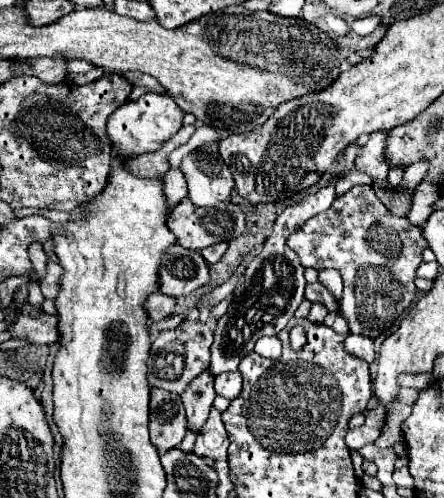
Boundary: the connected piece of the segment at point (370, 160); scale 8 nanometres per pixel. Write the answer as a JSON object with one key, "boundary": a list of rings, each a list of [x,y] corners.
{"boundary":[[[386,132],[370,134],[370,140],[360,148],[356,156],[356,170],[368,174],[372,182],[386,180],[388,176],[388,162],[384,162],[384,138]]]}

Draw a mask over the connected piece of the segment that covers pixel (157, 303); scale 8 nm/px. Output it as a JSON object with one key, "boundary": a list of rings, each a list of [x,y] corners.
{"boundary":[[[154,292],[144,302],[144,310],[146,310],[148,318],[152,322],[156,322],[156,320],[164,320],[174,310],[174,304],[176,304],[174,298],[168,298],[168,296],[160,294],[160,292]]]}

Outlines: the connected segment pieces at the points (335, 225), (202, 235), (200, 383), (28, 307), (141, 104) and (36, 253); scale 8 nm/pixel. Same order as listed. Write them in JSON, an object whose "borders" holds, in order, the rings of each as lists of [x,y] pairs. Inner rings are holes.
{"borders":[[[[354,186],[344,196],[336,198],[334,204],[324,214],[316,214],[316,218],[304,222],[304,226],[288,238],[288,246],[300,256],[304,268],[314,268],[314,270],[334,268],[342,274],[344,294],[340,300],[340,312],[348,320],[350,332],[376,338],[382,332],[386,332],[412,304],[416,294],[414,286],[416,268],[420,266],[422,250],[428,244],[420,234],[420,226],[408,226],[406,218],[388,214],[388,210],[376,198],[370,186]]],[[[184,198],[174,212],[168,216],[166,226],[170,228],[170,232],[176,236],[176,242],[184,248],[190,250],[202,250],[204,246],[212,246],[218,242],[230,242],[234,238],[238,238],[244,232],[244,214],[240,210],[240,206],[232,204],[232,202],[222,202],[210,208],[196,208],[192,206],[192,202],[188,198]]],[[[204,370],[204,374],[200,374],[200,378],[196,378],[196,382],[192,382],[192,386],[188,386],[188,390],[182,394],[182,404],[186,410],[186,428],[192,432],[200,432],[208,412],[212,408],[214,402],[214,378],[212,374],[208,374],[208,370]]],[[[24,304],[16,314],[16,322],[8,328],[14,338],[28,338],[32,344],[56,344],[60,342],[58,318],[38,312],[32,304]]],[[[144,94],[136,102],[126,102],[108,118],[108,138],[114,154],[122,160],[136,158],[146,152],[158,152],[166,140],[170,140],[182,128],[184,112],[174,104],[170,96]]],[[[32,246],[32,250],[30,250],[30,258],[32,258],[32,266],[34,266],[34,272],[36,272],[36,282],[40,282],[42,278],[44,278],[44,274],[46,274],[46,266],[48,266],[48,256],[44,254],[44,250],[42,250],[42,246]]]]}

